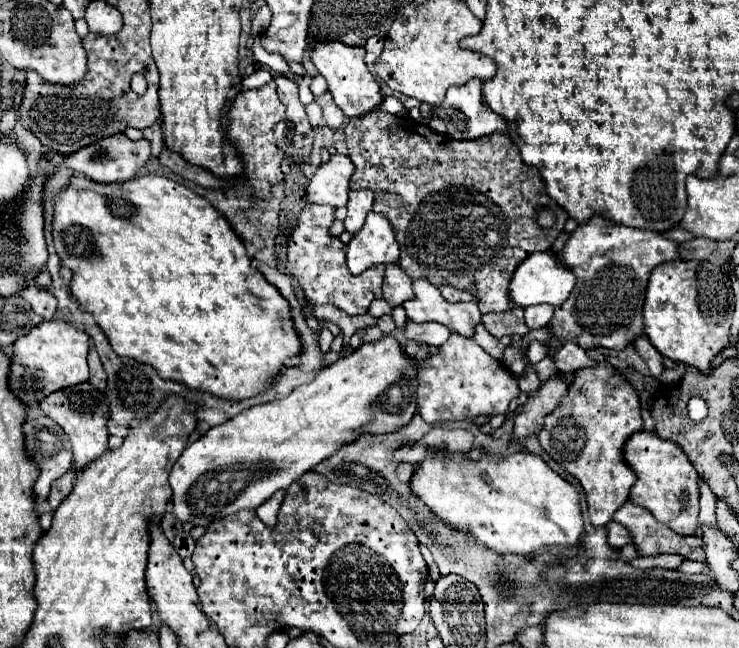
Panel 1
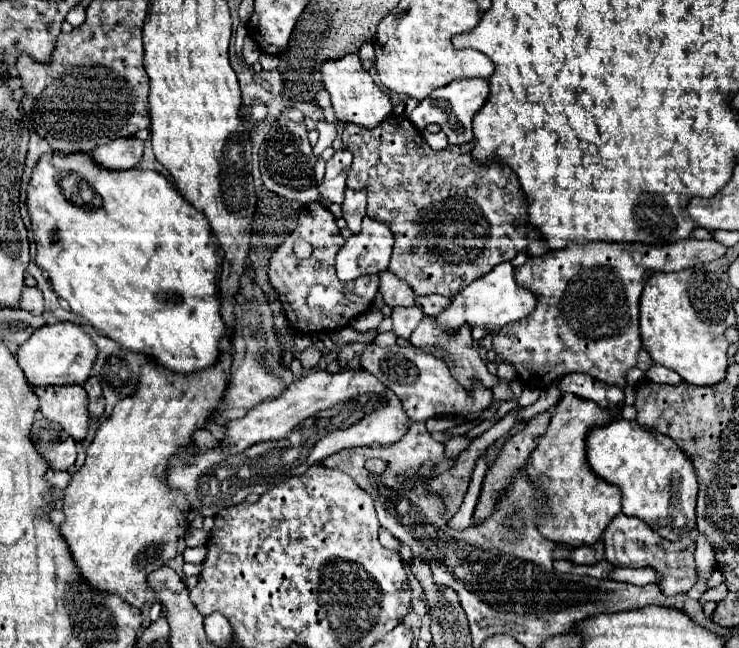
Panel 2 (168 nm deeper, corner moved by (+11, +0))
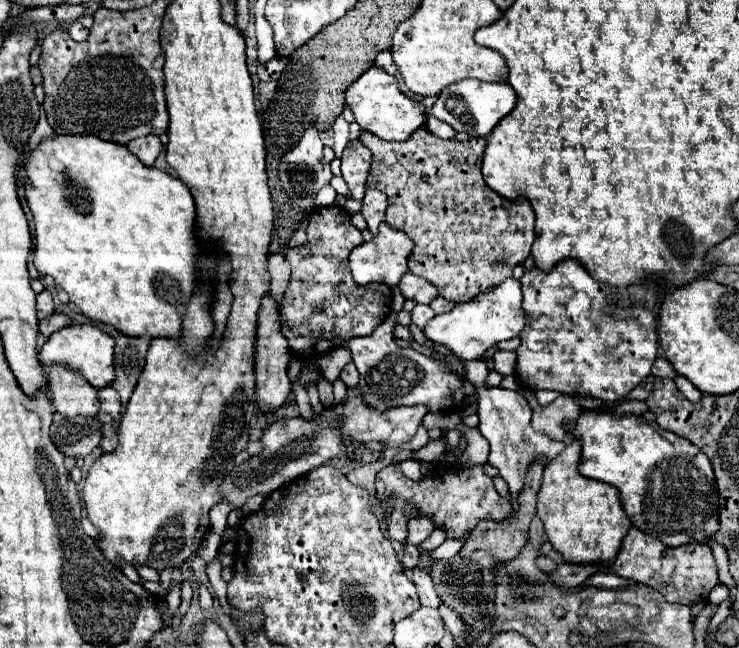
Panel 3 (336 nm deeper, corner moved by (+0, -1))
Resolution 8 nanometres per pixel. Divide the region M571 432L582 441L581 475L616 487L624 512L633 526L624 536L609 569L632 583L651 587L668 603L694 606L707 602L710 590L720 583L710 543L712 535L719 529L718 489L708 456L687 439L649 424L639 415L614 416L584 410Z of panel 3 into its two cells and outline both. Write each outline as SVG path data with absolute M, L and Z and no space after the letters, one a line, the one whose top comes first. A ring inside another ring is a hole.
M584 410L571 432L582 441L581 475L616 487L633 527L656 537L668 548L710 542L719 529L718 489L710 459L698 447L671 431L649 424L642 416L631 414L614 416L607 412Z
M632 527L624 536L614 561L608 566L616 576L629 579L632 583L642 583L661 593L668 603L694 606L707 602L710 590L720 583L712 553L710 542L668 548L656 537Z

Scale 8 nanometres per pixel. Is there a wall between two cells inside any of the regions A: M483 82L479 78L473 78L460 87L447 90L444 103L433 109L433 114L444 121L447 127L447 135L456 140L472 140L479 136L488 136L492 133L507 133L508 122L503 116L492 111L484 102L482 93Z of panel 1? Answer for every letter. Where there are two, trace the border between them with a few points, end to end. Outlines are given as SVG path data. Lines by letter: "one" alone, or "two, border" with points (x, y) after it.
A: one

